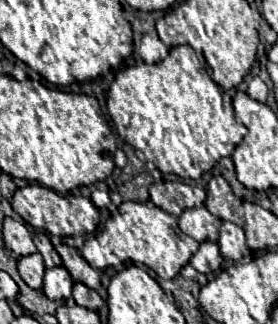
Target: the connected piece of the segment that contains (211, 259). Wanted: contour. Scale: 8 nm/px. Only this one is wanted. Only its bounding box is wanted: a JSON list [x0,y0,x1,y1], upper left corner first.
[190,242,224,274]

